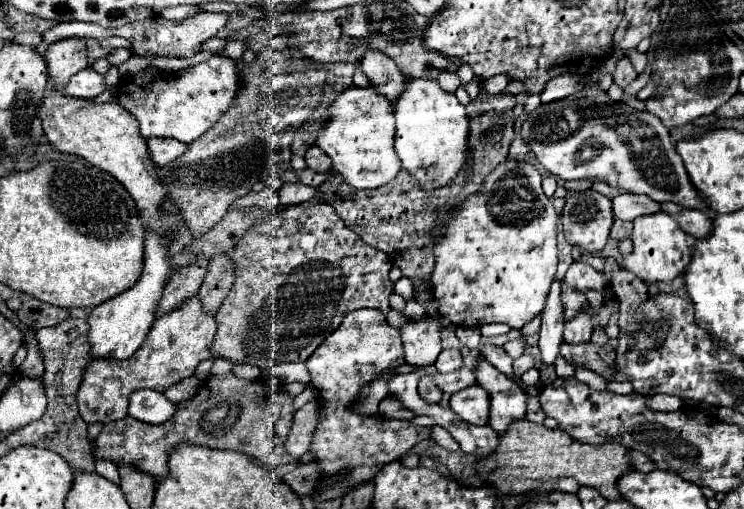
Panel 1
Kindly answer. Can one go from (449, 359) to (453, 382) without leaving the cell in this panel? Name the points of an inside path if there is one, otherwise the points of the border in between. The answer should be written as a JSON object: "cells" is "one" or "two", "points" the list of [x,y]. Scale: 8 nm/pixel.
{"cells":"two","points":[[436,373],[448,374],[449,372],[454,372],[455,370],[459,370],[459,368],[464,367]]}

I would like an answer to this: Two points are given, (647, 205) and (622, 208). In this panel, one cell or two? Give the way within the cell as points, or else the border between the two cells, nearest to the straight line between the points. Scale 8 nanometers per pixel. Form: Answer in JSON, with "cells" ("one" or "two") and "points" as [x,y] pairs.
{"cells":"one","points":[[634,210]]}

